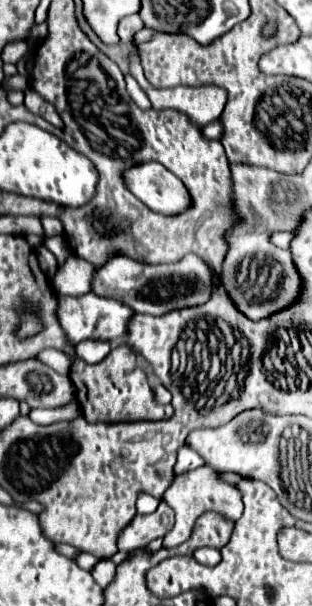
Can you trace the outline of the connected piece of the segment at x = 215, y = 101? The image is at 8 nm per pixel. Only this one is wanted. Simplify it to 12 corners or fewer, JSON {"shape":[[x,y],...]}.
{"shape":[[137,58],[131,76],[153,108],[181,110],[201,128],[217,120],[227,94],[213,84],[155,90]]}

